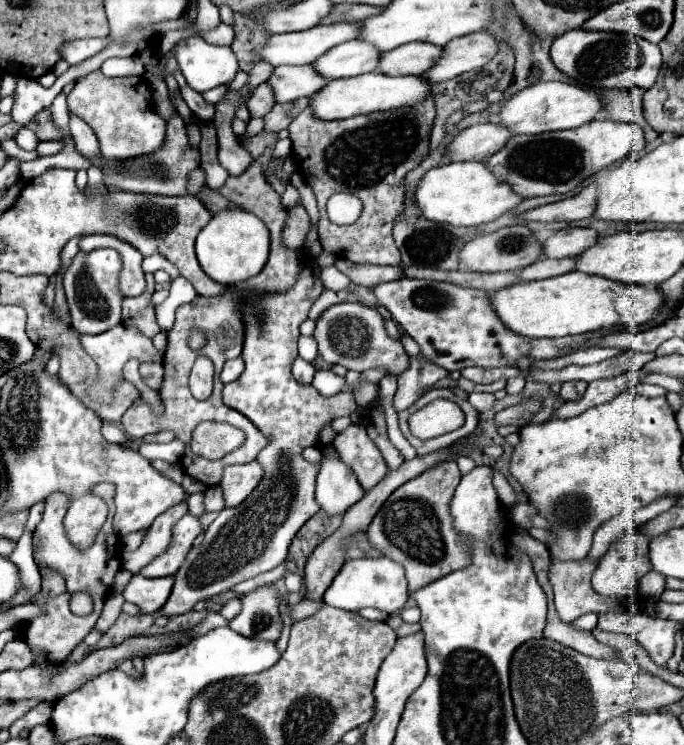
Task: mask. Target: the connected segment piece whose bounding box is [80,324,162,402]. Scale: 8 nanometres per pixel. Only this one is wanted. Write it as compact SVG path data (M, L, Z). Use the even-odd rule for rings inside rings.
M118 324L108 332L102 334L80 334L80 344L82 348L94 358L94 362L100 368L100 382L90 390L90 396L94 396L96 400L108 402L110 398L110 390L122 380L122 366L130 360L130 358L138 358L140 362L162 362L162 354L152 346L152 340L146 338L138 328L128 326L128 324Z

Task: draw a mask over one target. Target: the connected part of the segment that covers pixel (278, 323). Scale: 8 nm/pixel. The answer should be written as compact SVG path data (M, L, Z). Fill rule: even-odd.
M308 262L288 292L254 294L254 298L242 302L242 322L246 330L242 358L246 368L236 382L224 386L222 400L226 406L244 414L268 438L268 446L258 454L264 476L242 504L234 508L226 506L208 526L204 542L188 552L174 574L174 586L166 604L158 610L162 616L186 614L196 602L226 592L238 582L282 564L298 528L320 510L314 498L318 464L306 462L302 450L316 446L318 434L326 424L338 416L350 416L358 408L350 392L322 398L314 386L298 384L290 372L298 356L298 328L308 318L308 310L322 290L320 266Z

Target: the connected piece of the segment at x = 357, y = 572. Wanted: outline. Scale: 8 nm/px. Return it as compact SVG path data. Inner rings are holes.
M386 556L378 560L372 560L372 558L350 560L348 558L344 566L340 568L340 572L336 574L336 578L332 580L332 584L328 586L328 590L324 592L324 602L328 606L352 610L352 612L358 612L370 606L370 608L378 608L388 614L394 614L404 606L406 600L408 600L408 588L406 588L404 570L398 562L392 562Z

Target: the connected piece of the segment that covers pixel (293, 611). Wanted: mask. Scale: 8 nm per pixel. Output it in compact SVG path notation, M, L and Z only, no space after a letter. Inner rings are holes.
M302 600L294 606L290 606L290 618L292 620L302 620L306 616L312 616L318 610L318 606L322 606L322 604L324 602L306 602L306 600Z

